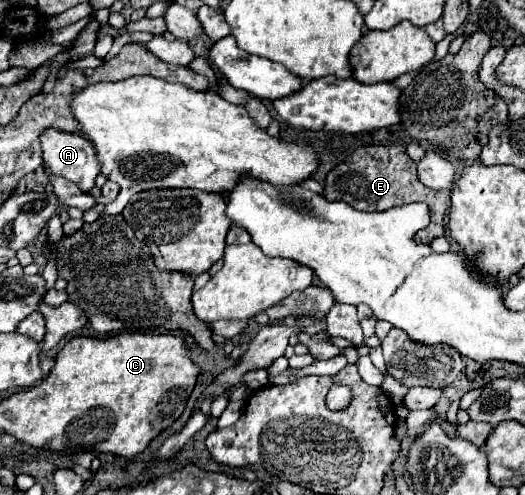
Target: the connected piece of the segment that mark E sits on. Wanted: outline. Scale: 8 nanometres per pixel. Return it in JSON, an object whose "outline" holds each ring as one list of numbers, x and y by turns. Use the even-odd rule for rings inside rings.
{"outline":[[363,146,357,148,345,162,337,164,325,180,327,200,343,200,355,210,383,212,409,202,427,202,431,208,431,224,417,232,417,240,429,244,433,238,445,236,445,212,449,208,451,190,431,190,417,178,417,166,407,156,405,146]]}

